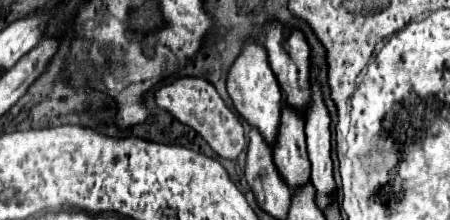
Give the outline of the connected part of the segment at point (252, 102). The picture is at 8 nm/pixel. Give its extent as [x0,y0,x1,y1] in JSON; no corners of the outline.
[226,43,282,145]

